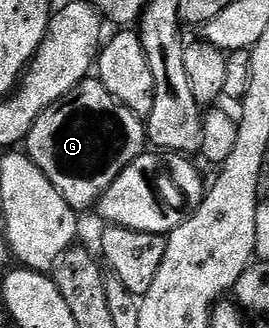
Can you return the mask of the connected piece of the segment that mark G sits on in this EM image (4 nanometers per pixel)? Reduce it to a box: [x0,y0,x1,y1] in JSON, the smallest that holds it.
[24,77,148,213]

